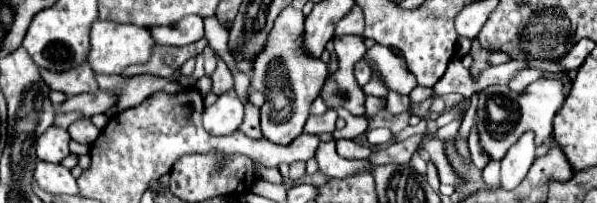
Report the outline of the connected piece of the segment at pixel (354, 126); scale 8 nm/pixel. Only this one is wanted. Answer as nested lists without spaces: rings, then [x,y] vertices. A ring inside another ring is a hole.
[[[335,108],[335,112],[339,114],[339,118],[345,120],[345,128],[335,130],[333,132],[333,138],[337,138],[337,140],[339,138],[353,140],[353,138],[357,138],[357,136],[361,136],[365,132],[365,118],[355,118],[347,110],[343,110],[343,108]]]

